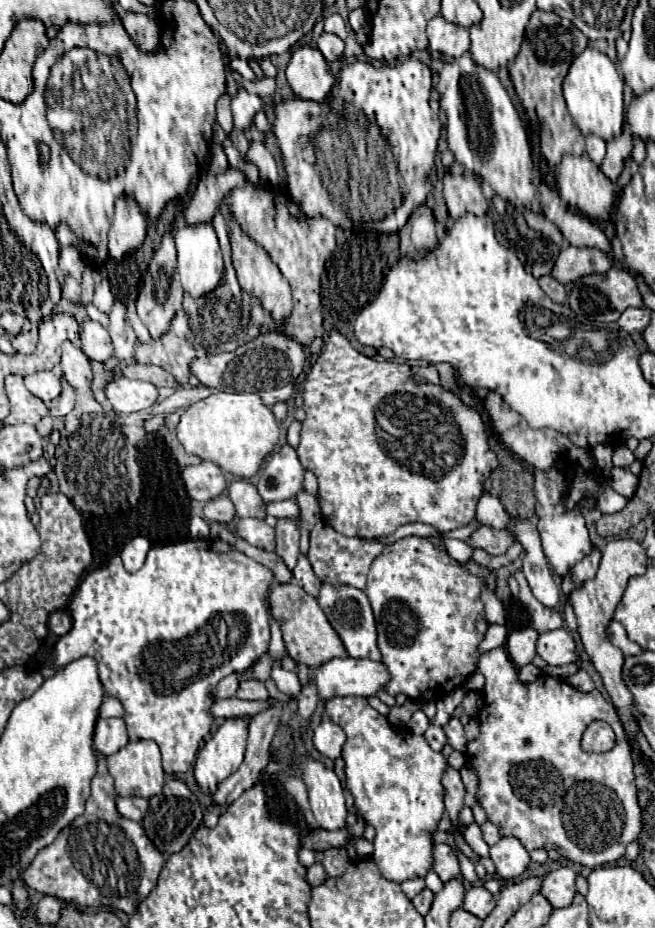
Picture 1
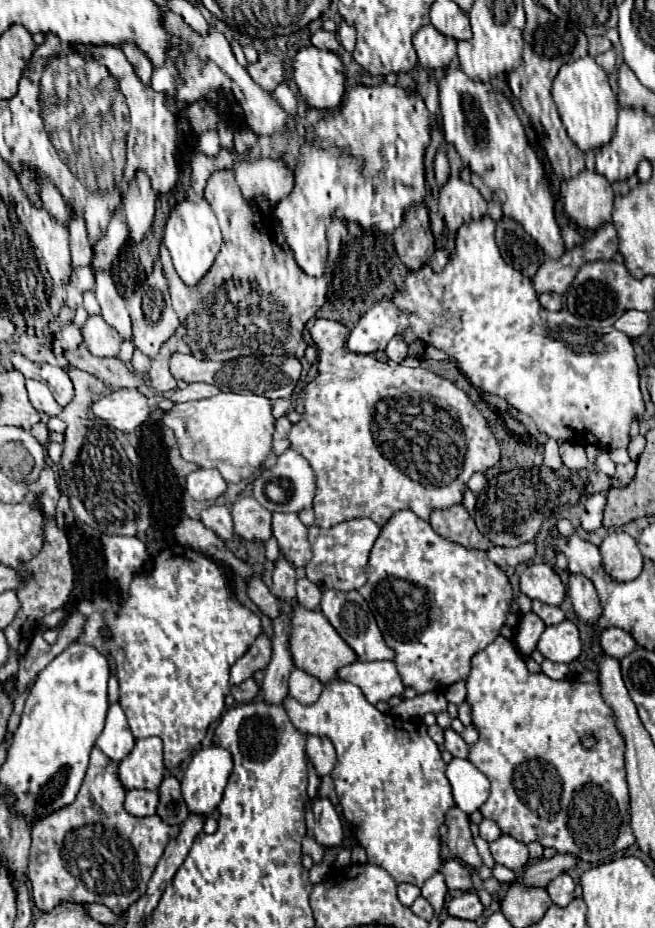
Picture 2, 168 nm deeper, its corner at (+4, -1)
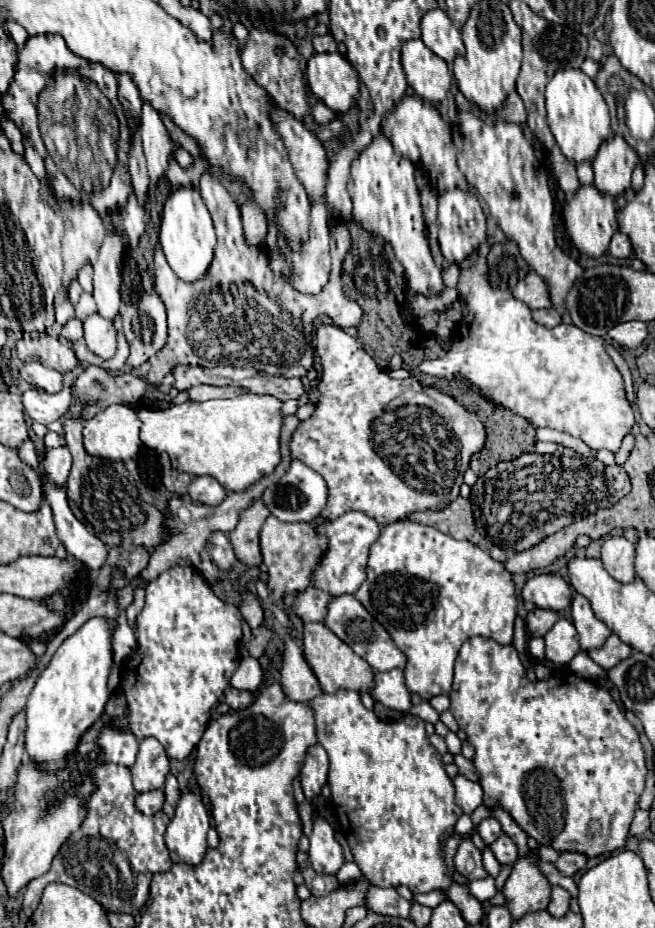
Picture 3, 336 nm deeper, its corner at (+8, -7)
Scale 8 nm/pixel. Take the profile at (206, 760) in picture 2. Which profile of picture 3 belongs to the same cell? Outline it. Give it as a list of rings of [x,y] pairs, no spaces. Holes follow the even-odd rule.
[[[196,790],[182,794],[176,808],[176,816],[170,820],[164,834],[164,842],[172,862],[198,866],[208,850],[208,828],[210,818],[202,796]]]

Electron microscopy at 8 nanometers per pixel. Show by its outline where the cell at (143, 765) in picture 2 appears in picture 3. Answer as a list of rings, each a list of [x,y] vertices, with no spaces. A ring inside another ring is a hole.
[[[144,738],[140,742],[136,764],[132,770],[132,782],[136,792],[150,792],[162,788],[170,772],[170,760],[164,746],[156,738]]]

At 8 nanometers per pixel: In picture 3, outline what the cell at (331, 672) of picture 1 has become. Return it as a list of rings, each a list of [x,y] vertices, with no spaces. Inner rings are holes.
[[[400,668],[388,670],[388,672],[378,672],[374,676],[376,686],[372,688],[372,698],[382,702],[386,708],[398,710],[398,712],[408,712],[412,708],[410,702],[410,692],[404,682],[404,672]]]

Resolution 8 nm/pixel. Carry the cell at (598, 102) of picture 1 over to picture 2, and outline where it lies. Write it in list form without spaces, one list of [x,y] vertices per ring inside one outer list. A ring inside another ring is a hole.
[[[584,56],[584,58],[578,58],[574,62],[560,66],[560,72],[554,78],[552,98],[558,106],[558,112],[560,112],[560,118],[568,136],[578,144],[580,150],[584,152],[588,148],[594,150],[610,142],[616,130],[618,100],[610,88],[608,74],[602,70],[602,66],[596,64],[592,56]]]

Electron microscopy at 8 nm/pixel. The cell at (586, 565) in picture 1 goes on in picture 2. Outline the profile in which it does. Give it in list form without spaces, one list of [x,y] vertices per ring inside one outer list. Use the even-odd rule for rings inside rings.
[[[582,574],[568,576],[568,596],[570,596],[580,620],[584,620],[590,626],[598,622],[598,618],[602,614],[602,606],[598,602],[594,584],[586,576],[582,576]]]

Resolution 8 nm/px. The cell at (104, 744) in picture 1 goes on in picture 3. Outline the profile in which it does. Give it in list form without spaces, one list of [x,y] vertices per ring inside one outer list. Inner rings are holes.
[[[104,726],[98,736],[98,750],[106,762],[114,762],[132,768],[138,754],[138,740],[130,730],[116,730],[114,726]]]

